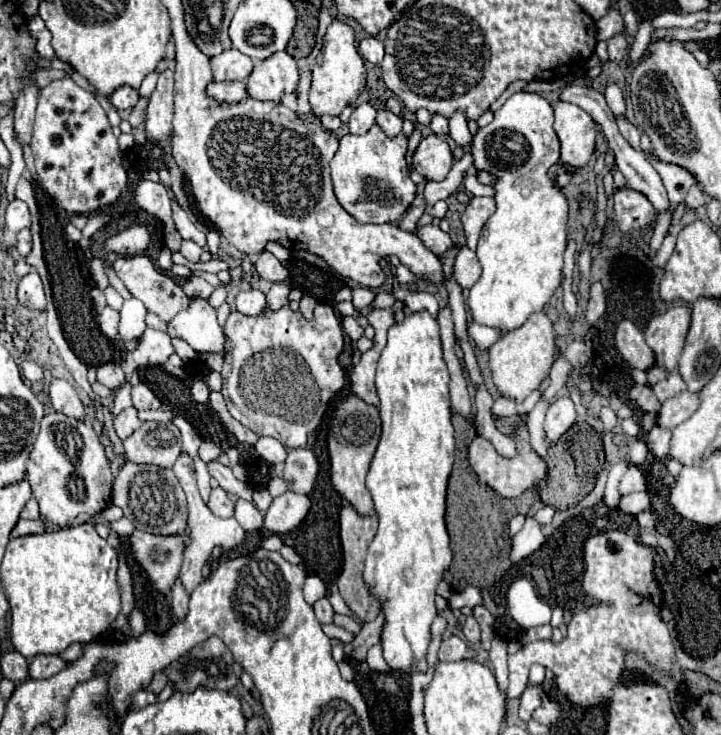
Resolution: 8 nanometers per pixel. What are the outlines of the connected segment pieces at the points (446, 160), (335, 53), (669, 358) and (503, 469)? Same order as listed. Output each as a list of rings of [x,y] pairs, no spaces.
[[[436,134],[424,136],[420,146],[414,152],[412,166],[426,180],[432,180],[432,182],[444,180],[452,168],[452,152],[448,142],[438,138]]]
[[[334,20],[324,36],[322,50],[318,56],[318,66],[312,70],[312,88],[310,88],[310,104],[314,116],[332,114],[338,116],[344,106],[354,104],[366,86],[366,68],[364,60],[356,48],[354,28],[346,22]]]
[[[686,304],[672,306],[662,314],[656,314],[644,334],[648,346],[656,354],[656,366],[674,370],[682,354],[682,346],[690,328],[690,308]]]
[[[518,422],[514,432],[508,434],[508,438],[514,440],[516,444],[516,456],[514,458],[504,458],[496,452],[494,444],[486,438],[482,438],[480,434],[476,434],[476,438],[472,440],[472,444],[468,446],[468,462],[472,466],[472,470],[478,474],[478,478],[482,482],[486,482],[488,486],[492,486],[500,496],[506,496],[506,498],[516,498],[520,496],[524,490],[532,488],[534,484],[538,482],[544,482],[546,480],[546,472],[548,472],[548,466],[544,462],[542,456],[538,456],[530,444],[530,434],[528,434],[528,426],[526,422]]]

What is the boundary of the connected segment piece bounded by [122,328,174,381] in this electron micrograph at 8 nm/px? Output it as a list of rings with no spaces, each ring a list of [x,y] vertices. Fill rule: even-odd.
[[[146,328],[140,338],[140,346],[134,352],[124,354],[125,362],[122,363],[122,370],[125,381],[131,378],[135,368],[162,365],[172,354],[174,354],[172,338],[166,332]]]

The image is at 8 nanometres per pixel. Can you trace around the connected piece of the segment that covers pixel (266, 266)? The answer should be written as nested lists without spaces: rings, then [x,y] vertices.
[[[262,252],[260,258],[256,260],[256,272],[264,278],[264,280],[270,280],[270,282],[282,282],[288,278],[288,270],[280,264],[280,260],[270,254],[270,252]]]

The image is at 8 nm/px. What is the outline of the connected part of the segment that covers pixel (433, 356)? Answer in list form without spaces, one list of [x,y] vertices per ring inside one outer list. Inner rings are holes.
[[[420,310],[406,314],[406,318],[388,330],[388,344],[378,360],[376,370],[376,392],[380,398],[380,420],[382,436],[376,454],[366,476],[366,486],[374,498],[380,524],[378,532],[368,546],[364,580],[372,594],[380,598],[386,614],[382,628],[384,658],[392,670],[410,672],[410,664],[416,660],[418,670],[426,670],[426,650],[430,644],[430,624],[436,616],[436,586],[442,580],[444,570],[452,562],[450,538],[444,526],[446,510],[446,482],[454,464],[454,428],[450,422],[450,392],[448,392],[448,368],[442,354],[440,326],[438,320],[428,312]]]

